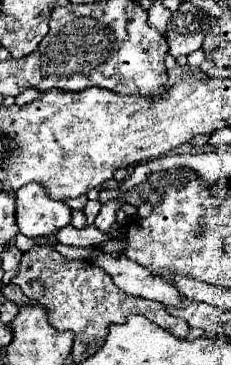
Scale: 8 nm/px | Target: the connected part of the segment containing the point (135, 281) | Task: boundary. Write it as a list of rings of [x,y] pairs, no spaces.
[[[100,254],[94,264],[112,276],[114,284],[126,294],[162,302],[164,306],[182,306],[186,296],[160,276],[152,276],[140,264],[128,260],[124,254]]]

